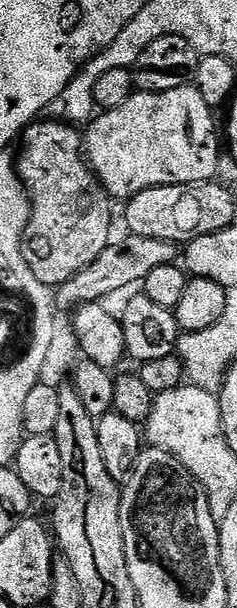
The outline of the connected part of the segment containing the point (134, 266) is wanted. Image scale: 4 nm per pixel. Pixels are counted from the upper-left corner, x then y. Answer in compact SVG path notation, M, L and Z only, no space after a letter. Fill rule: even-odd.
M122 234L122 239L114 238L95 261L71 277L55 291L55 303L58 308L76 309L85 303L101 303L108 295L116 291L125 291L128 287L144 284L147 273L160 269L162 265L174 265L179 259L178 244L171 241L159 241L155 237L139 237Z

